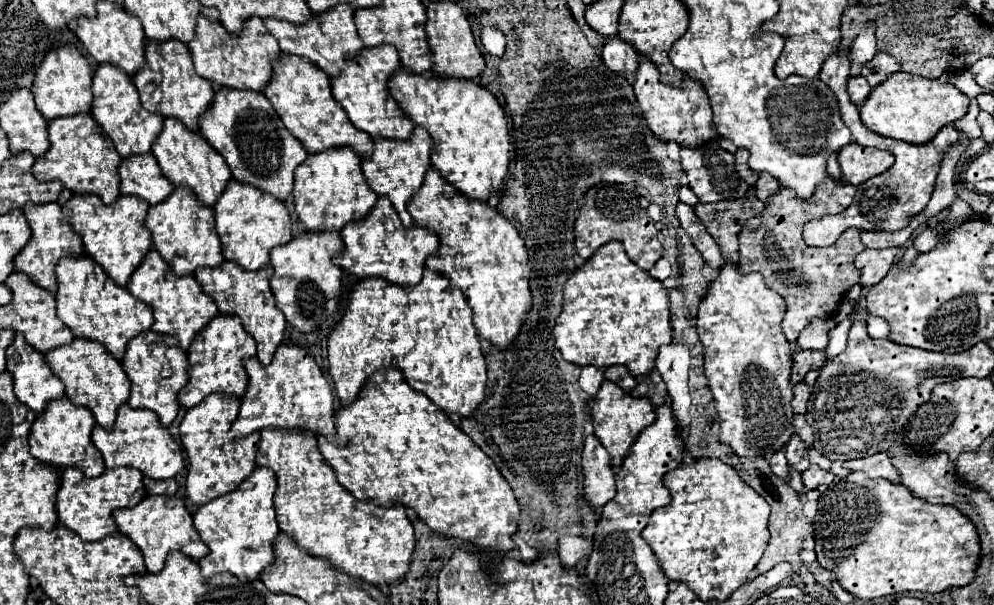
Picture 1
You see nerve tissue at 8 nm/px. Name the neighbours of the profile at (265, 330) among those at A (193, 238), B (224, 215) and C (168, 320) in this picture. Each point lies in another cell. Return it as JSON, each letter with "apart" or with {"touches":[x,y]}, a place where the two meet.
{"A":{"touches":[208,266]},"B":{"touches":[244,268]},"C":{"touches":[205,293]}}

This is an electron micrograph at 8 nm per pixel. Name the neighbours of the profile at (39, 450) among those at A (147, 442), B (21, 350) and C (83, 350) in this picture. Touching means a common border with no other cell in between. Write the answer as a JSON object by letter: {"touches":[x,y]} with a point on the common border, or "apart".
{"A":{"touches":[97,447]},"B":{"touches":[50,403]},"C":{"touches":[82,406]}}

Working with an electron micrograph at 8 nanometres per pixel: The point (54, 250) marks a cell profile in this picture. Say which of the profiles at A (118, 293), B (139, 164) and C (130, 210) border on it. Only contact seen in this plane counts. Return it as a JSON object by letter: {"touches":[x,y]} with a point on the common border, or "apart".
{"A":{"touches":[57,265]},"B":"apart","C":{"touches":[72,228]}}

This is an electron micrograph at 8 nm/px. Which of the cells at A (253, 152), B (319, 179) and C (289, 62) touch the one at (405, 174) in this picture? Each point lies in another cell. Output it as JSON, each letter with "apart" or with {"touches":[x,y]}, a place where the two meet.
{"A":"apart","B":{"touches":[365,180]},"C":{"touches":[372,150]}}

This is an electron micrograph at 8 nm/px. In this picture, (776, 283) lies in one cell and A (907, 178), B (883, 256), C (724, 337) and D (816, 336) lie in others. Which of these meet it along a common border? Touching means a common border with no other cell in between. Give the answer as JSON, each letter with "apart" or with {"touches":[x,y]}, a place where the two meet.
{"A":{"touches":[826,246]},"B":{"touches":[856,266]},"C":{"touches":[775,292]},"D":{"touches":[810,324]}}

